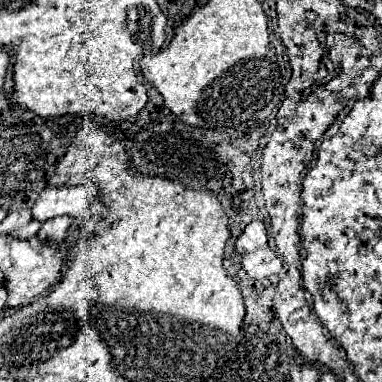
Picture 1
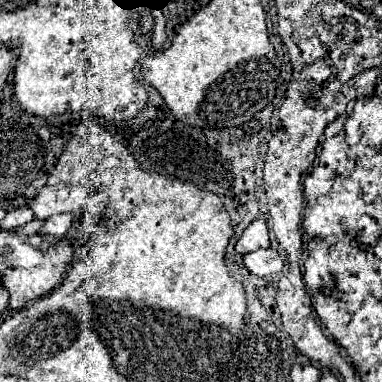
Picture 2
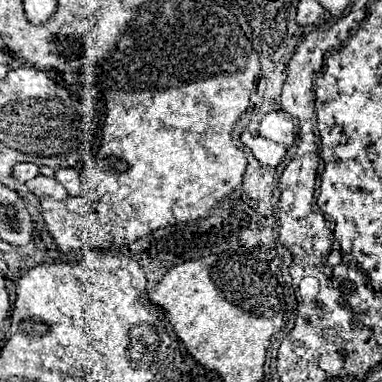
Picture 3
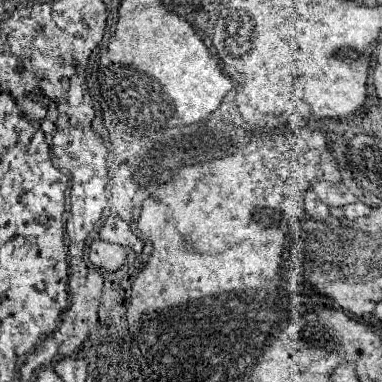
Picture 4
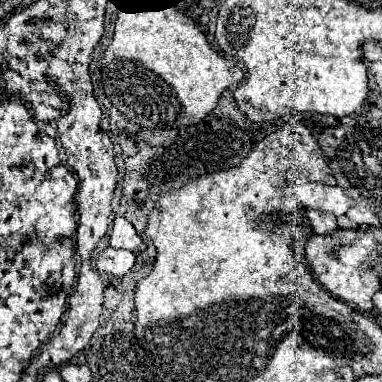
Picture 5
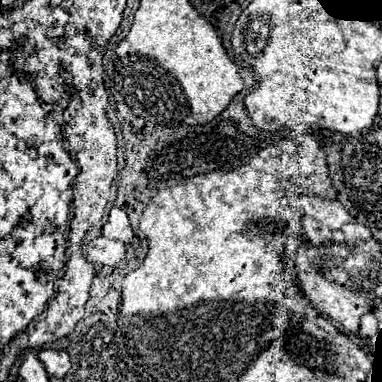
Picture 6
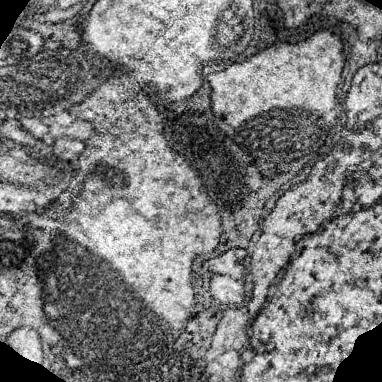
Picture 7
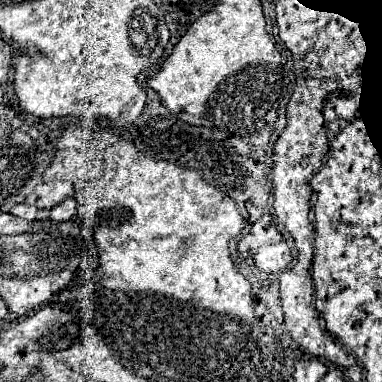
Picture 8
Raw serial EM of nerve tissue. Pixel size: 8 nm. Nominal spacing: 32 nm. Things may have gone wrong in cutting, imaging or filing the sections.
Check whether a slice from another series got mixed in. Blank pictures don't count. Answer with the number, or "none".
none

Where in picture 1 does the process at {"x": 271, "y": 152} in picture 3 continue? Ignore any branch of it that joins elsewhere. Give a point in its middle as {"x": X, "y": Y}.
{"x": 252, "y": 238}

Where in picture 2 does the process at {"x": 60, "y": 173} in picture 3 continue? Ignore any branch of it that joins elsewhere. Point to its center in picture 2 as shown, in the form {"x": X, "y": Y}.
{"x": 57, "y": 225}

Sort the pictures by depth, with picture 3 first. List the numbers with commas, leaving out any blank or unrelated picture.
3, 4, 8, 7, 6, 5, 2, 1

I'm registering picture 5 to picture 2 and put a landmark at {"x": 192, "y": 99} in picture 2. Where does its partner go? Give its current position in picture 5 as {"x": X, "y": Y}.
{"x": 189, "y": 99}

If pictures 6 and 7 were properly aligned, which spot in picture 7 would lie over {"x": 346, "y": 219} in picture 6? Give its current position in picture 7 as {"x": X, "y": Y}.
{"x": 48, "y": 123}

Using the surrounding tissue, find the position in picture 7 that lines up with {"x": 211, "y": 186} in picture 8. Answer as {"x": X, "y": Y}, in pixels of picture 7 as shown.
{"x": 211, "y": 197}

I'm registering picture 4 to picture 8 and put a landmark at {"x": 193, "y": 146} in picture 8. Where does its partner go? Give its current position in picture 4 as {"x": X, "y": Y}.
{"x": 188, "y": 146}

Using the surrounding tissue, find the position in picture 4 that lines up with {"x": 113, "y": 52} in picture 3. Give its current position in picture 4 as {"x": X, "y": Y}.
{"x": 269, "y": 330}

